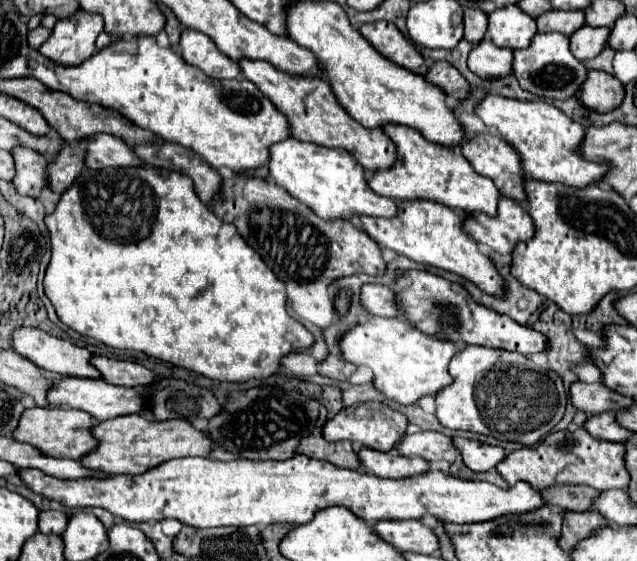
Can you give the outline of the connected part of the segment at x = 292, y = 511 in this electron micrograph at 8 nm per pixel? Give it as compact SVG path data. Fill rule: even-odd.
M295 454L289 460L231 460L231 462L219 462L211 458L201 456L187 456L187 458L175 458L167 460L153 470L147 470L145 474L117 474L117 476L101 476L101 478L77 478L77 480L57 480L55 476L49 476L41 470L33 468L21 468L17 470L19 478L25 482L29 490L35 494L41 494L49 500L57 500L63 506L69 508L87 508L87 506L101 506L109 510L111 514L127 520L127 522L149 522L149 520L165 520L175 518L181 524L193 526L193 528L211 528L220 526L234 526L237 528L256 525L260 528L275 522L289 522L289 524L305 524L313 518L313 514L321 508L329 506L345 506L355 516L367 522L379 522L379 520L405 520L405 518L421 518L423 514L431 514L443 522L483 522L493 520L497 516L505 514L525 514L533 512L541 506L545 506L545 498L531 486L519 480L515 486L503 490L499 486L493 486L489 482L481 480L461 480L451 474L445 474L443 470L429 470L419 476L409 476L401 480L385 480L379 476L363 474L359 470L347 470L337 468L329 462L313 460L303 454Z

